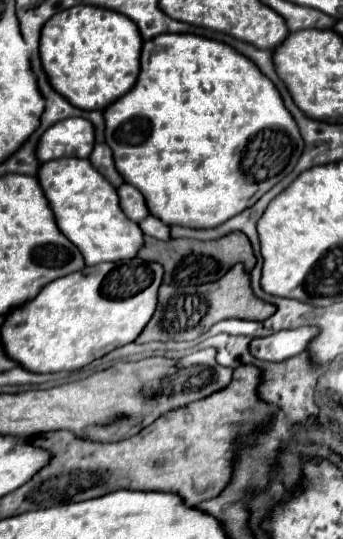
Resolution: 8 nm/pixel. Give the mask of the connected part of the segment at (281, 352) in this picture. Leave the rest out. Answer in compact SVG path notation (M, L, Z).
M300 326L274 332L264 338L254 338L250 344L250 352L260 360L286 360L296 354L308 350L310 342L316 338L320 330L316 326Z

